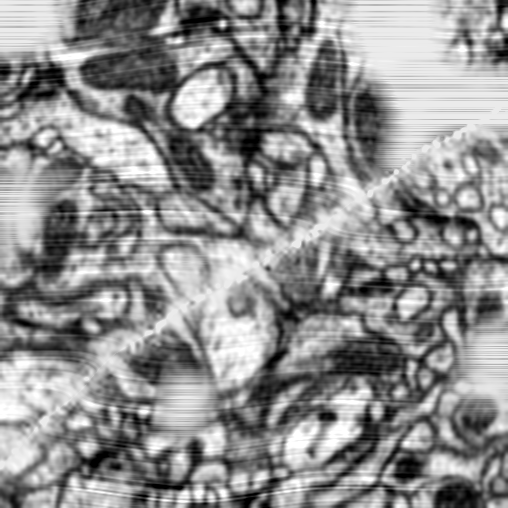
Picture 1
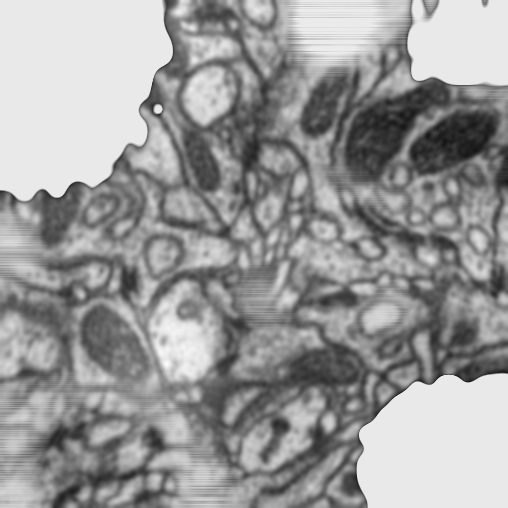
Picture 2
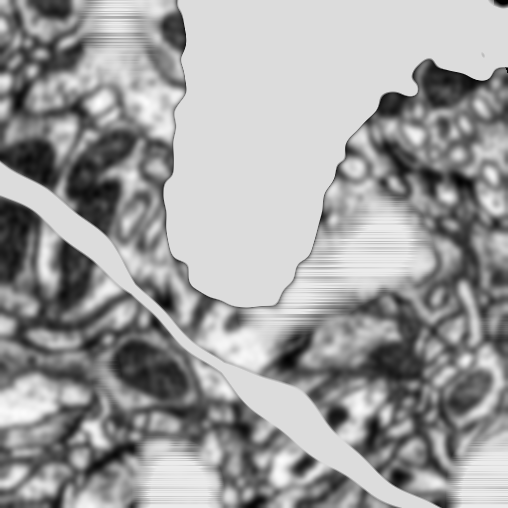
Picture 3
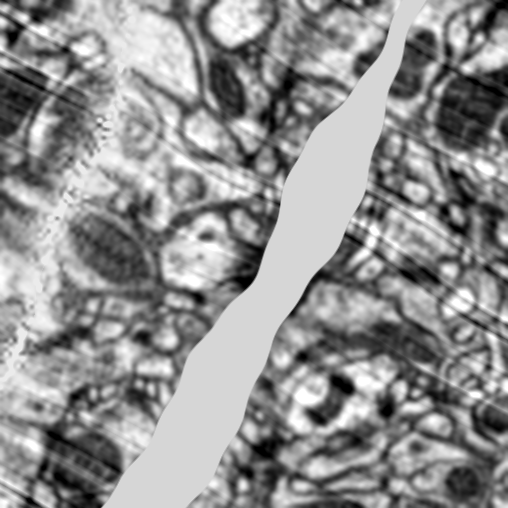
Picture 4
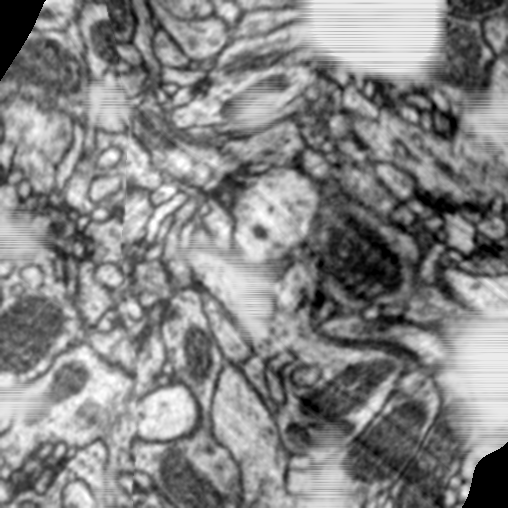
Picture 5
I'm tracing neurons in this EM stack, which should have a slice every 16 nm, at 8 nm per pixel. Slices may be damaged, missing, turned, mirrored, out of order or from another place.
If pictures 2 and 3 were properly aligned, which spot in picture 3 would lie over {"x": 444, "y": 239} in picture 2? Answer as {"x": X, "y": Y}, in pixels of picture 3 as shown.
{"x": 459, "y": 176}

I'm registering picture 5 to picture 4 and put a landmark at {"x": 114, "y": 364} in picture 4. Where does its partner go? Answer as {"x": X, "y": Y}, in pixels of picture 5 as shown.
{"x": 397, "y": 138}

